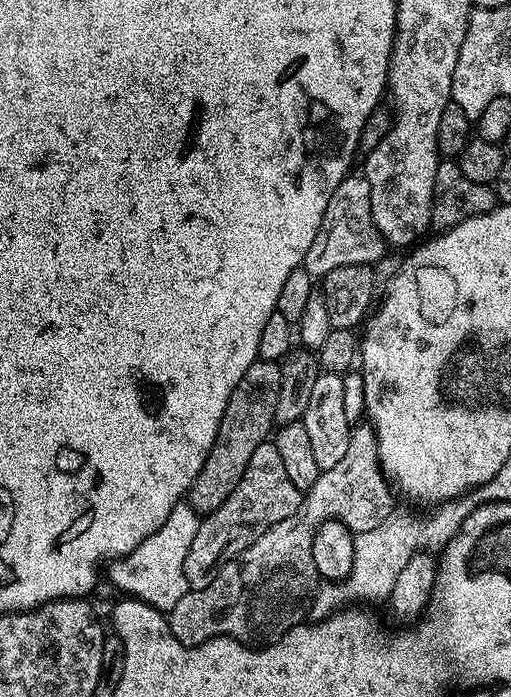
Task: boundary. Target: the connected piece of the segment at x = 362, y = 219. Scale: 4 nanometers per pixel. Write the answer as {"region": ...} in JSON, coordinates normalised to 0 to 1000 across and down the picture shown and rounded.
{"region":[[[693,250],[677,253],[656,277],[646,281],[614,349],[607,353],[607,359],[599,359],[591,382],[613,400],[628,400],[646,387],[658,387],[663,382],[734,380],[732,376],[746,370],[751,356],[755,357],[750,340],[724,317],[728,301],[720,294],[718,260],[708,253],[699,255],[693,253]]]}

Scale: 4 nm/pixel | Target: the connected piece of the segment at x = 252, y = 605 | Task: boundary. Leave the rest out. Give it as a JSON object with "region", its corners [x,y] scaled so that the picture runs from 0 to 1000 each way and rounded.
{"region":[[[705,605],[691,613],[685,641],[677,653],[646,674],[628,677],[611,702],[593,707],[583,732],[568,737],[544,755],[528,755],[505,778],[497,778],[474,795],[466,795],[403,841],[403,846],[372,846],[350,859],[337,877],[327,879],[329,897],[337,900],[341,915],[370,927],[417,918],[421,912],[448,912],[472,921],[530,921],[556,912],[571,901],[597,894],[613,862],[620,859],[618,842],[630,838],[622,818],[614,812],[614,766],[642,746],[665,746],[693,766],[732,760],[748,747],[769,739],[767,712],[759,707],[755,689],[736,689],[736,676],[746,671],[736,651],[734,621],[728,610]]]}

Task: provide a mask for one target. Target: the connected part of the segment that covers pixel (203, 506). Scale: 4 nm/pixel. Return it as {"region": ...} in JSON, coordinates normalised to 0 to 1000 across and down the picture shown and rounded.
{"region":[[[505,514],[489,531],[474,537],[474,548],[458,554],[450,577],[442,577],[442,594],[434,594],[419,640],[387,686],[368,703],[364,717],[384,736],[405,737],[427,732],[427,726],[434,726],[434,720],[458,709],[458,697],[466,697],[497,646],[505,646],[505,640],[513,640],[534,624],[536,582],[544,582],[544,560],[550,554],[548,522],[538,516]]]}

